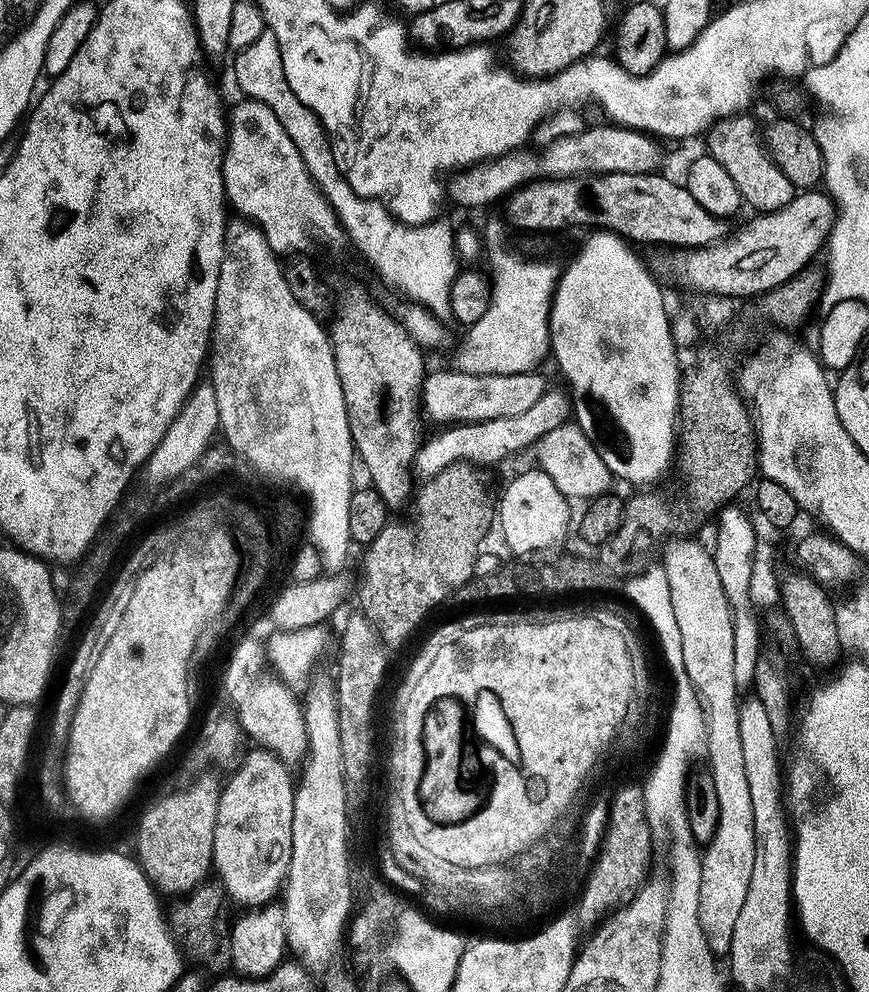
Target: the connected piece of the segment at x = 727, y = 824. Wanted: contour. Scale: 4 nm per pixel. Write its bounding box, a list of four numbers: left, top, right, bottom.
[662,538,754,954]

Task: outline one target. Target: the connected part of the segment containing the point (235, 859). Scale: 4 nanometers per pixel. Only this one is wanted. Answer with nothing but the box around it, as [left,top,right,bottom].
[213,747,295,908]

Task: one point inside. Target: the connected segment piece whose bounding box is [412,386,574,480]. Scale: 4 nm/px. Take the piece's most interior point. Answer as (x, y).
(489, 442)

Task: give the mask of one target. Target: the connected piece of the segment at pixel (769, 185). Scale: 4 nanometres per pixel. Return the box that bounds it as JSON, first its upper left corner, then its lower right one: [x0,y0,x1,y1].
[706,114,796,214]

